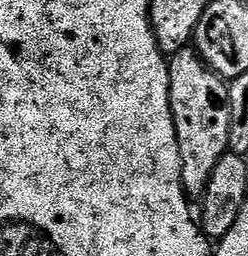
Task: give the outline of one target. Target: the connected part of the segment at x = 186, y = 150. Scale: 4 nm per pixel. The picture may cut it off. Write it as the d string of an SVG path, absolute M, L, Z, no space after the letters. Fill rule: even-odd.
M196 47L179 50L169 61L169 101L175 122L175 134L179 142L181 159L181 185L190 198L200 198L211 182L211 173L219 166L219 158L229 151L231 110L229 86L224 76L211 71L197 55Z

